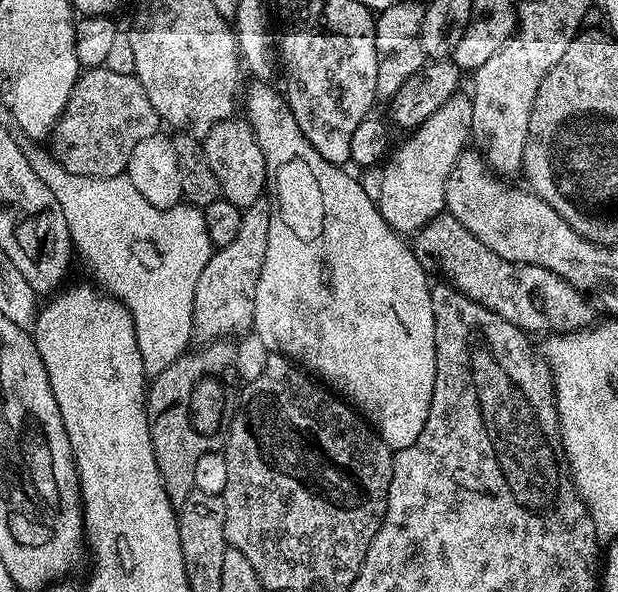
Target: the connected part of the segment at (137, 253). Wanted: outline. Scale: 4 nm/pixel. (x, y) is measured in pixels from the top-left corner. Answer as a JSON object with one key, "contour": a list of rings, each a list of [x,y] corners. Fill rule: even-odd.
{"contour":[[[26,146],[26,156],[28,156],[28,164],[32,164],[32,172],[36,172],[36,176],[40,176],[40,180],[44,180],[44,184],[48,184],[48,188],[52,188],[52,196],[56,196],[56,201],[60,203],[60,212],[64,212],[64,220],[68,220],[71,243],[77,257],[79,259],[82,257],[86,261],[86,266],[90,269],[91,276],[95,278],[91,279],[106,293],[111,294],[115,302],[122,302],[124,308],[128,308],[128,312],[132,316],[132,324],[136,328],[136,344],[140,348],[140,360],[144,362],[144,372],[148,376],[164,372],[164,368],[168,368],[168,364],[172,364],[177,358],[187,353],[188,347],[191,345],[189,342],[192,342],[194,331],[192,308],[194,307],[194,297],[196,296],[196,280],[200,280],[200,272],[204,272],[204,264],[208,264],[212,253],[212,247],[208,240],[208,228],[204,228],[202,210],[189,204],[179,204],[173,206],[171,210],[161,210],[152,204],[148,204],[148,200],[144,200],[144,196],[140,196],[140,192],[136,192],[135,186],[132,185],[132,180],[127,178],[125,174],[117,174],[107,178],[76,176],[68,173],[58,163],[58,159],[54,157],[50,150],[47,150],[45,154],[34,154],[34,150],[30,150],[30,146]]]}

